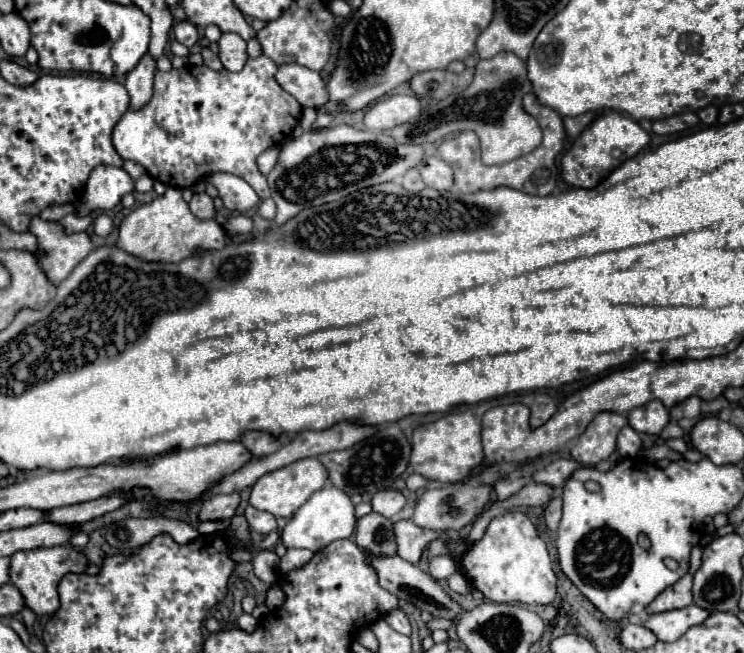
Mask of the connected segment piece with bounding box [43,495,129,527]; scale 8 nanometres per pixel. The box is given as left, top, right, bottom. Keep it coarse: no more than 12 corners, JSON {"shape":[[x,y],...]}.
{"shape":[[129,495],[45,511],[43,521],[73,527],[123,507]]}

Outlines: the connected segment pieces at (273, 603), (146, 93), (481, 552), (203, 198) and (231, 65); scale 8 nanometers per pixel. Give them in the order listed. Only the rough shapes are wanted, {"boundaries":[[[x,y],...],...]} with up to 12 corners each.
{"boundaries":[[[277,585],[269,589],[265,605],[271,611],[279,609],[285,595]],[[145,53],[127,75],[131,109],[141,109],[153,95],[155,59]],[[509,511],[459,557],[489,601],[549,605],[557,577],[529,517]],[[193,193],[189,201],[191,213],[197,219],[213,219],[213,199]],[[223,33],[219,59],[225,69],[241,71],[247,43],[237,33]]]}

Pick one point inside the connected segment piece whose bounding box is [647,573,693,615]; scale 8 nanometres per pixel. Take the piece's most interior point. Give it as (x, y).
(677, 596)

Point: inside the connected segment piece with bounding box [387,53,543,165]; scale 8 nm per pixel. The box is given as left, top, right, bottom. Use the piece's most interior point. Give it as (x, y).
(491, 106)

